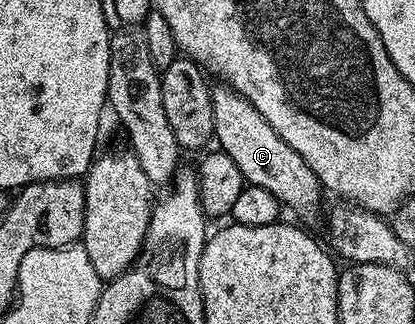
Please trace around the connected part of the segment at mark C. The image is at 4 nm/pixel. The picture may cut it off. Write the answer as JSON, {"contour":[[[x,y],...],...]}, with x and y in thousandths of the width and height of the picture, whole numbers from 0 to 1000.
{"contour":[[[523,262],[508,278],[508,361],[513,364],[513,429],[520,451],[552,475],[557,497],[576,509],[576,534],[586,534],[593,568],[624,583],[643,583],[643,596],[663,596],[680,642],[708,651],[723,685],[747,694],[764,676],[773,651],[773,602],[778,580],[759,546],[749,509],[643,386],[634,349],[605,324],[559,269]]]}

